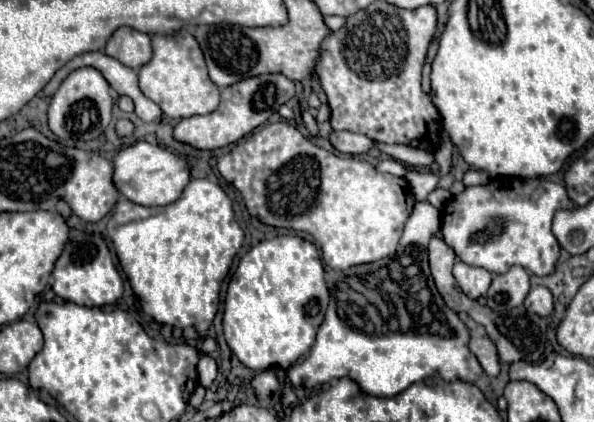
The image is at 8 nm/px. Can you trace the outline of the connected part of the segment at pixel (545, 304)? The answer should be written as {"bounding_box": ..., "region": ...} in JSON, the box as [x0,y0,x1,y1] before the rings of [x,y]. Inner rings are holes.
{"bounding_box":[524,286,554,316],"region":[[[534,286],[524,302],[524,308],[538,314],[538,316],[550,316],[554,310],[554,300],[552,300],[552,292],[544,286]]]}

